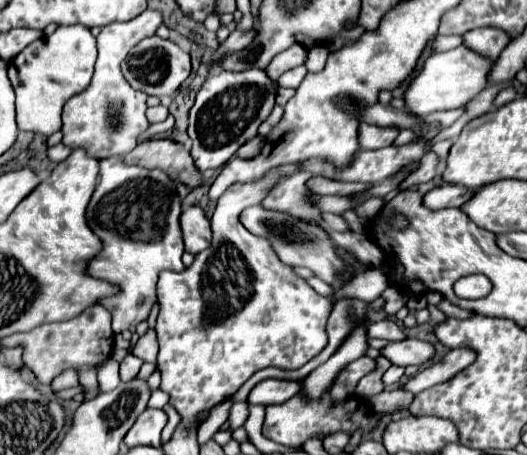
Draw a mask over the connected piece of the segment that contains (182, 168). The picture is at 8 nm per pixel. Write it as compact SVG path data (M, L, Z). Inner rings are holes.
M171 139L143 141L131 153L125 155L125 161L129 165L139 165L147 169L159 167L171 179L181 181L189 187L199 187L203 183L203 177L195 167L189 149L185 149L181 143L175 143Z

